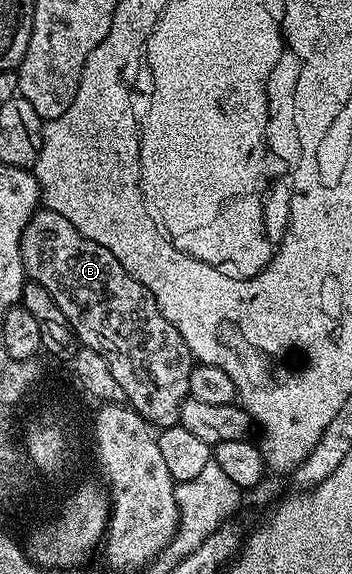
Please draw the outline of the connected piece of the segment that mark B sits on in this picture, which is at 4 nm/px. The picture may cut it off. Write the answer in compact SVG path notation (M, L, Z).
M40 208L32 214L21 236L21 256L26 277L46 288L61 308L75 332L78 343L105 358L118 385L125 391L126 403L152 427L163 429L180 423L181 406L188 397L188 378L193 365L191 350L184 338L159 310L155 297L138 282L101 244L89 240L54 208Z

